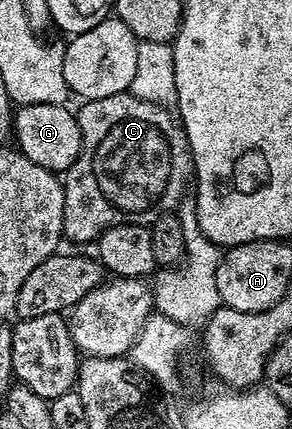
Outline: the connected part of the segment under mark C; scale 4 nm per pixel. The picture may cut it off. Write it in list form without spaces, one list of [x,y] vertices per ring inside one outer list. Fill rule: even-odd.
[[[130,91],[112,94],[112,98],[96,98],[87,100],[81,105],[82,109],[77,109],[76,115],[78,125],[82,131],[82,141],[80,142],[80,154],[76,162],[64,174],[64,218],[62,219],[62,234],[68,241],[74,244],[86,244],[97,241],[102,232],[118,224],[155,224],[160,217],[173,213],[178,205],[182,203],[187,195],[186,183],[192,180],[192,161],[190,158],[190,143],[186,140],[186,131],[182,129],[181,123],[176,119],[175,113],[169,107],[152,102],[144,102],[136,98]]]

